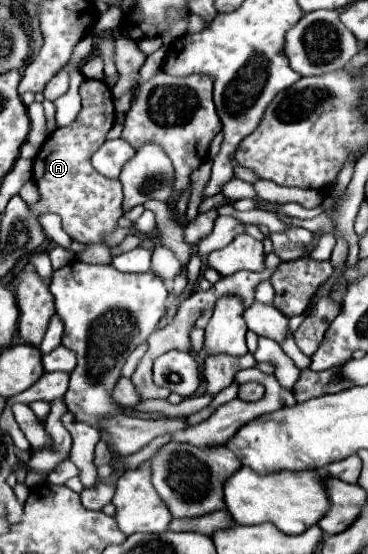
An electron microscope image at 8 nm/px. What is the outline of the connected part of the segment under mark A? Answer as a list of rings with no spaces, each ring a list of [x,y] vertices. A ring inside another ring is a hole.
[[[84,79],[80,85],[80,97],[82,97],[82,109],[78,117],[66,125],[58,127],[42,145],[40,153],[34,159],[34,181],[40,189],[40,201],[30,205],[36,215],[42,213],[56,213],[62,217],[62,227],[70,235],[70,239],[80,241],[80,243],[102,243],[104,233],[110,233],[116,229],[116,221],[122,217],[122,185],[120,181],[110,181],[108,177],[100,175],[92,165],[90,157],[98,147],[106,141],[106,133],[114,125],[114,103],[112,103],[112,93],[104,81],[98,79]]]

